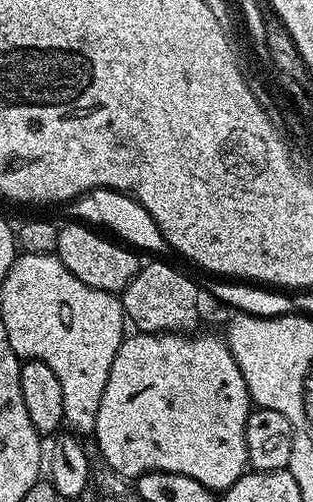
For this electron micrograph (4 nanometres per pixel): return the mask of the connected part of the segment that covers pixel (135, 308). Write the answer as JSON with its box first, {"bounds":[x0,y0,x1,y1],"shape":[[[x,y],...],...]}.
{"bounds":[122,263,200,333],"shape":[[[148,263],[122,293],[124,314],[140,333],[192,333],[200,319],[200,291],[188,275],[168,263]]]}

